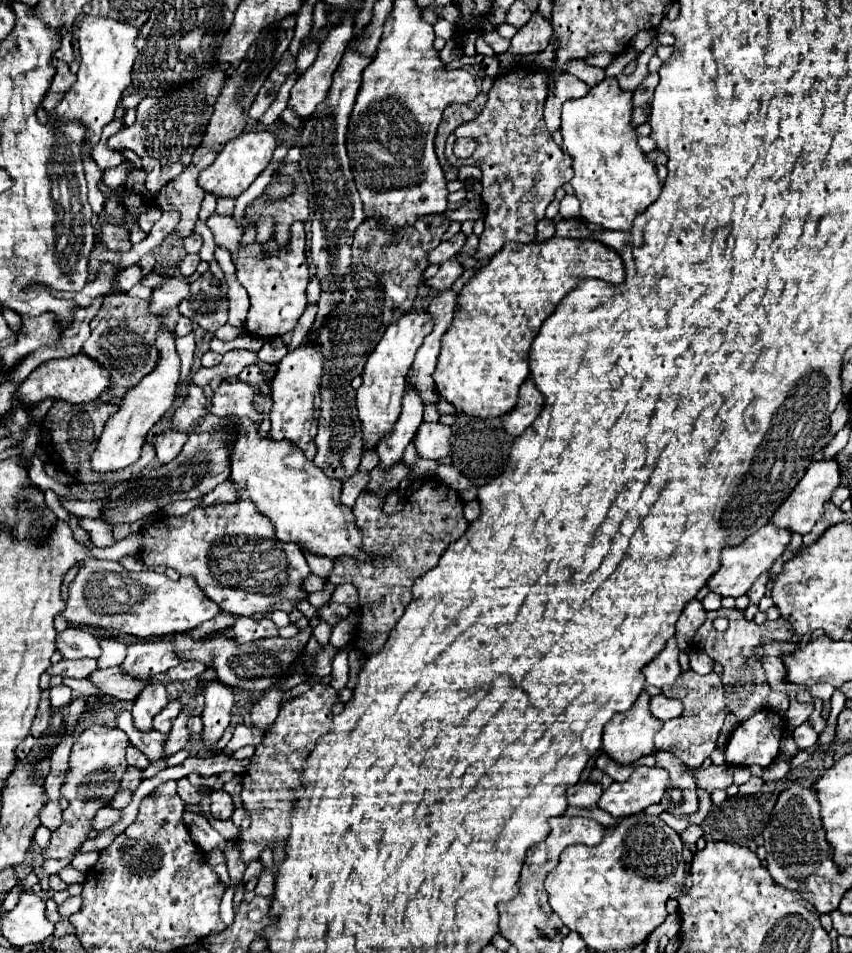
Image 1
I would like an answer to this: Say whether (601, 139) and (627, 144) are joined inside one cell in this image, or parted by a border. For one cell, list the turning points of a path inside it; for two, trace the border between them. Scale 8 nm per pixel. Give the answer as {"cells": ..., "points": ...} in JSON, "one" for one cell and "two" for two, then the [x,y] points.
{"cells":"one","points":[[626,142]]}

